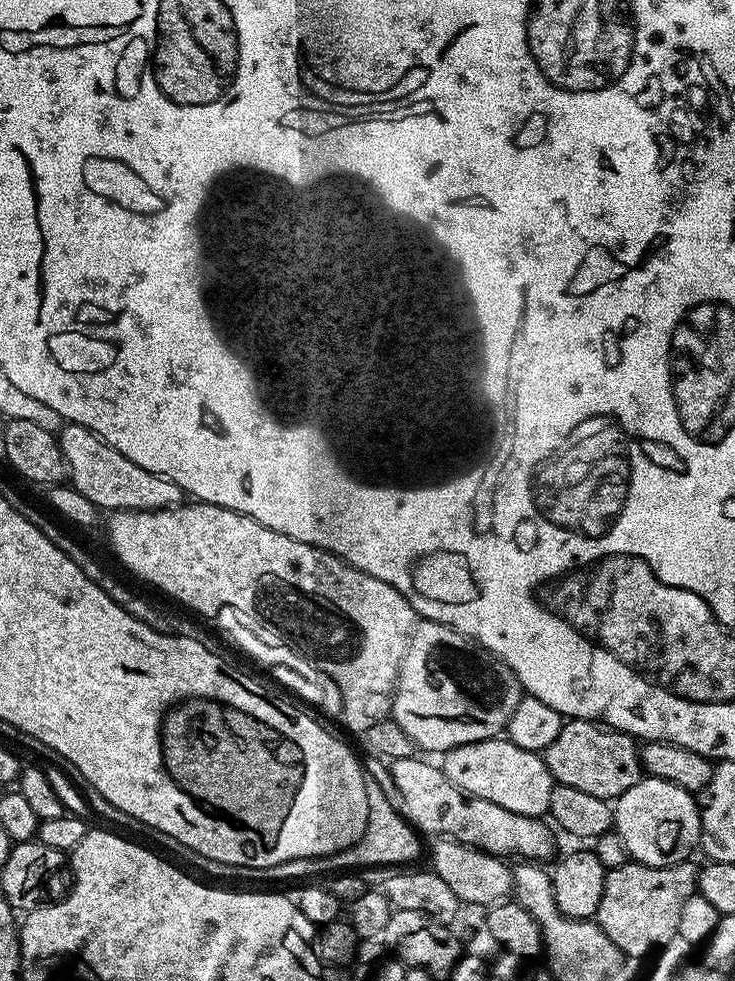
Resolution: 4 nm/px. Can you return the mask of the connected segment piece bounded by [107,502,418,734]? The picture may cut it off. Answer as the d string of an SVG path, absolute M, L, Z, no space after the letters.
M185 502L177 508L163 508L153 512L114 512L107 519L108 544L112 547L113 554L120 559L121 566L129 568L138 579L153 584L158 591L165 592L170 599L177 600L178 603L185 604L190 611L201 612L208 618L215 617L218 610L233 608L240 613L241 617L247 618L249 621L261 620L264 624L273 624L285 636L281 637L305 660L314 665L317 673L330 677L336 683L340 691L339 711L344 712L344 724L350 731L365 734L375 723L389 719L392 711L392 697L396 691L396 678L400 674L400 663L404 661L404 652L408 649L408 638L418 620L410 602L398 590L394 590L386 582L344 563L337 556L333 556L331 552L324 552L321 548L314 547L313 544L298 542L286 534L278 534L274 530L262 526L254 518L243 516L222 506L203 502Z

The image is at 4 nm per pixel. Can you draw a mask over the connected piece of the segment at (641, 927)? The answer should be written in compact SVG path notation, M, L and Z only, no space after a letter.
M629 862L609 868L604 873L604 885L602 886L602 902L598 902L598 910L594 917L594 923L600 927L602 934L622 950L622 954L629 958L635 956L648 956L659 953L675 936L678 930L678 918L682 915L682 906L686 898L697 895L698 892L698 868L692 862L671 864L670 866L646 866Z

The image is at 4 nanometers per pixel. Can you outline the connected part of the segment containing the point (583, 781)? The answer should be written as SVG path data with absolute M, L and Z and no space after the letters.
M569 719L542 755L555 783L574 786L574 790L594 794L594 798L609 802L626 794L630 786L642 779L637 741L626 732L617 732L590 720Z

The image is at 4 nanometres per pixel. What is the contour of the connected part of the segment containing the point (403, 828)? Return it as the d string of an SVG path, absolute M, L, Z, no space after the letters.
M372 774L365 775L366 806L368 817L366 818L366 830L355 840L350 847L343 852L333 852L330 856L311 856L310 858L298 858L290 862L282 862L278 866L266 866L265 868L251 868L250 866L234 866L214 862L205 856L193 855L192 864L200 872L208 876L217 876L217 881L233 880L236 886L272 886L275 880L300 880L305 878L327 877L329 874L340 874L345 870L362 870L358 868L376 868L379 864L396 864L392 866L408 866L411 860L420 856L420 840L417 829L413 828L403 816L400 815L399 807L394 803L389 789L379 784Z

